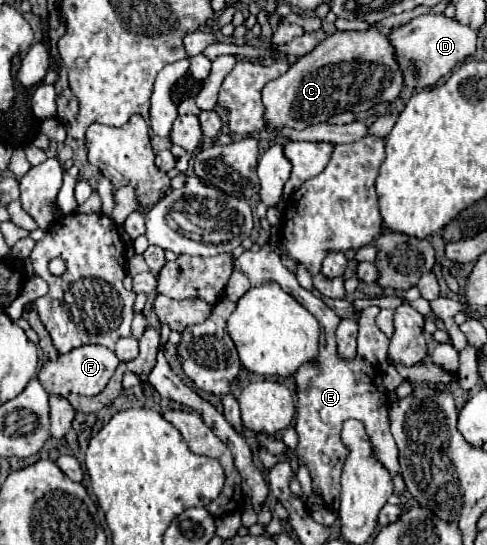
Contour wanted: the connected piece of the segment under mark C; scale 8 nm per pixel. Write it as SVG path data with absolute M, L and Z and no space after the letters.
M378 28L336 30L312 54L298 58L292 68L268 82L262 90L264 122L270 130L304 130L310 124L328 122L330 116L370 110L380 102L394 102L404 88L404 76L388 34Z

